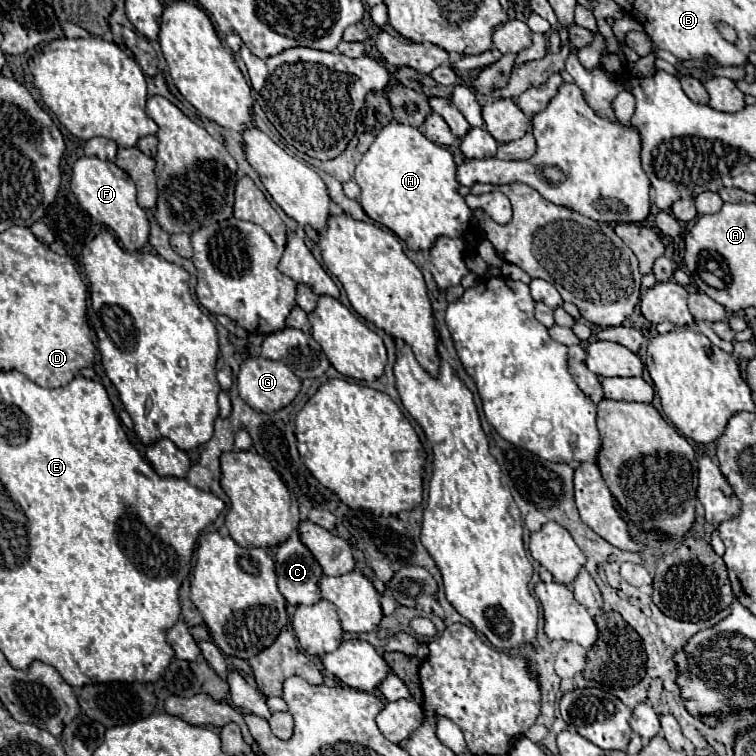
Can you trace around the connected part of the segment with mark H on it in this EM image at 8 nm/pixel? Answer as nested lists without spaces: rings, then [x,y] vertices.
[[[389,122],[377,134],[375,142],[369,146],[369,150],[363,154],[361,162],[355,168],[355,180],[361,188],[359,202],[369,218],[393,230],[407,244],[409,250],[431,250],[431,246],[439,236],[449,236],[449,238],[463,236],[473,220],[473,212],[459,194],[459,182],[455,178],[455,170],[457,168],[453,156],[447,148],[427,140],[425,134],[415,126]]]

